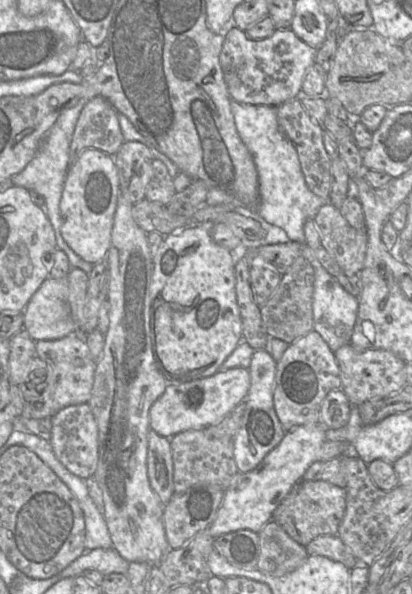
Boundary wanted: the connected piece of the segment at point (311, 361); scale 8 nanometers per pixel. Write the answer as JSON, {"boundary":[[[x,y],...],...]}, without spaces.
{"boundary":[[[312,329],[306,335],[289,344],[276,364],[273,393],[274,409],[284,431],[287,432],[300,425],[320,422],[320,408],[323,399],[331,390],[340,388],[340,371],[334,352],[331,351],[319,333]]]}

